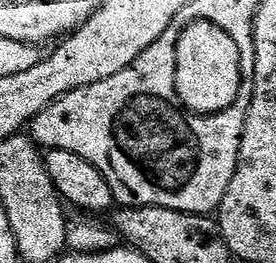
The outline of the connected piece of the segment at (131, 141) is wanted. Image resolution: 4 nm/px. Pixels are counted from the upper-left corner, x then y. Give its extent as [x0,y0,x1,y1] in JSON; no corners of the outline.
[28,19,242,215]

